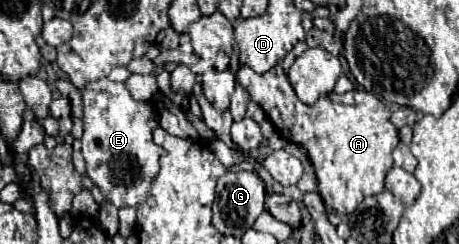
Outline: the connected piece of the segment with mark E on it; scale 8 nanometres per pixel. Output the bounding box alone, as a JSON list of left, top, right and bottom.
[82,79,166,209]

